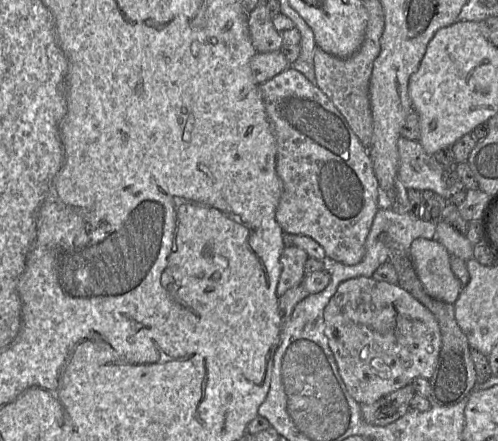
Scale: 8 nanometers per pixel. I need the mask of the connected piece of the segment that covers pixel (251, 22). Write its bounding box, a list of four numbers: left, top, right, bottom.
[248,3,282,53]

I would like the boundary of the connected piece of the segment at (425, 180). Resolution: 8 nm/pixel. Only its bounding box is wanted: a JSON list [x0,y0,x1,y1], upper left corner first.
[398,136,449,201]

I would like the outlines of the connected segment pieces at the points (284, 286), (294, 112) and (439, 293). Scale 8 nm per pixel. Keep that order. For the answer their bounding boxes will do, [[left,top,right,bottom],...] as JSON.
[[276,246,308,298],[258,67,381,265],[410,238,462,305]]

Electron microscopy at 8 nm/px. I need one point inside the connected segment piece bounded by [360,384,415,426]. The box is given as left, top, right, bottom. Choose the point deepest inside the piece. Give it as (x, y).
(389, 408)

